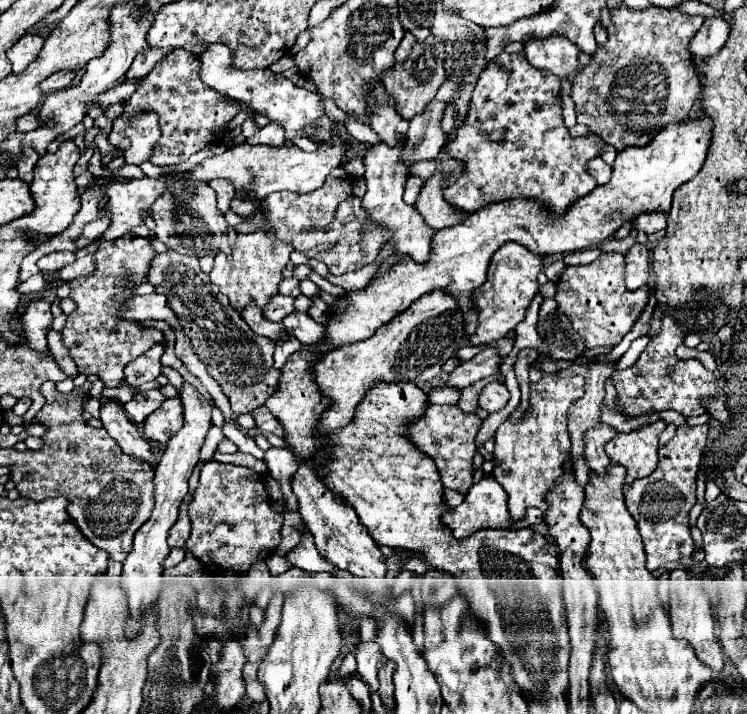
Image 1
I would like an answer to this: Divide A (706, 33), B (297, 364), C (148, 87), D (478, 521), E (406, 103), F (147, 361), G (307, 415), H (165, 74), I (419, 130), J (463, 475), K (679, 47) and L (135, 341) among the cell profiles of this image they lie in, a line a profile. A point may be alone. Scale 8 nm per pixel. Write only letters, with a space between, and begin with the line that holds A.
A
B G
C H
D
E
F
I
J
K
L

